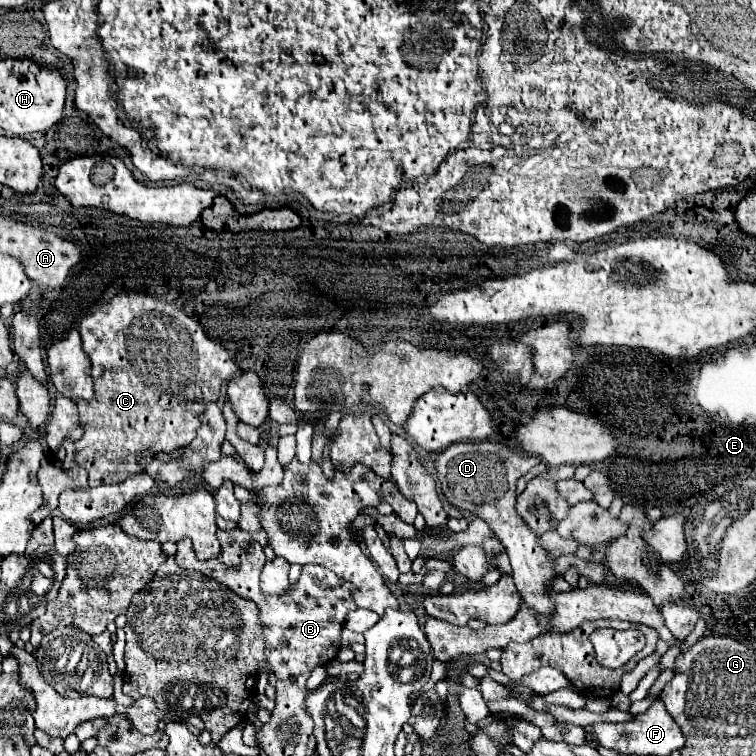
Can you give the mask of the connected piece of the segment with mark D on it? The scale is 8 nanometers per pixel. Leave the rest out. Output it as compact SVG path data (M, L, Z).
M490 441L458 443L442 451L436 457L434 465L438 471L444 497L454 507L484 519L488 527L494 531L494 535L498 535L498 539L508 551L508 557L512 559L512 577L514 583L518 583L522 601L535 611L539 622L546 625L554 613L553 600L546 594L548 592L546 581L554 577L550 575L552 557L538 545L538 537L526 527L526 523L522 523L522 519L518 519L518 513L514 509L516 481L522 475L526 475L534 465L538 465L540 459L516 453L518 451L512 451L502 443L490 443Z

